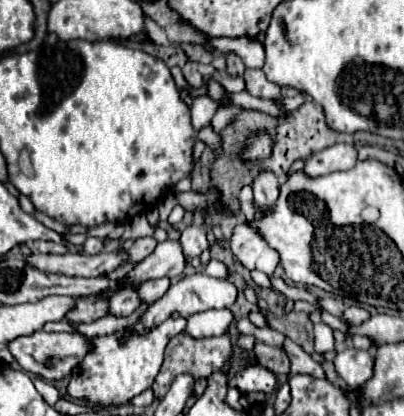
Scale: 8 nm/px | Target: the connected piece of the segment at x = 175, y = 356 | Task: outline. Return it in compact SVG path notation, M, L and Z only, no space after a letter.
M185 331L175 335L167 349L165 349L165 361L161 365L161 371L159 375L155 377L155 383L153 383L153 393L155 393L155 399L163 399L165 393L169 391L173 379L179 375L179 373L189 373L193 375L195 379L205 379L209 377L213 371L229 371L229 359L233 355L233 345L231 345L231 339L227 335L221 335L221 337L205 337L205 339L195 339L191 335L187 335Z

